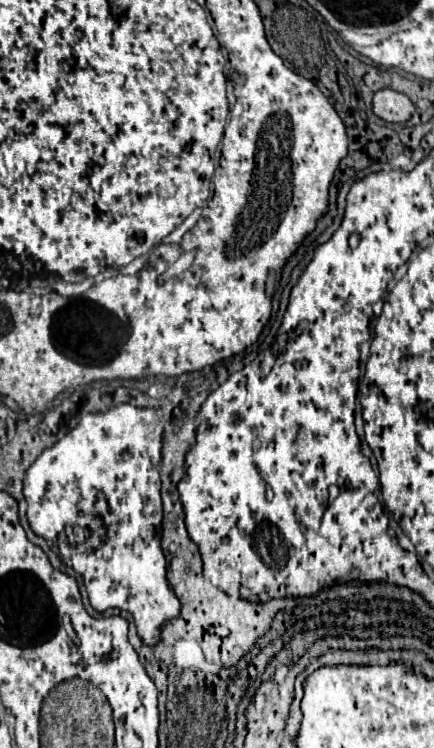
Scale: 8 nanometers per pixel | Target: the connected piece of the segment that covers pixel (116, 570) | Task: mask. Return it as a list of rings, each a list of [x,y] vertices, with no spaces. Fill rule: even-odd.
[[[118,404],[118,406],[112,406],[110,410],[104,410],[104,412],[94,412],[94,414],[84,414],[80,424],[66,436],[62,438],[60,442],[56,442],[54,446],[46,448],[38,458],[36,462],[28,468],[26,476],[24,476],[24,498],[28,502],[28,522],[30,522],[30,528],[34,530],[34,534],[46,538],[46,540],[52,540],[54,546],[58,548],[58,554],[62,558],[62,562],[70,568],[74,568],[78,574],[82,574],[84,578],[84,584],[86,584],[86,592],[88,592],[88,598],[90,598],[90,604],[94,610],[98,612],[104,612],[108,608],[118,608],[118,610],[126,610],[134,616],[136,620],[136,628],[138,628],[138,636],[142,638],[142,642],[146,646],[156,646],[160,642],[160,632],[164,628],[166,622],[174,620],[178,614],[180,614],[180,600],[176,596],[176,592],[170,588],[168,584],[168,578],[166,578],[166,556],[162,552],[162,546],[160,546],[160,532],[162,532],[162,498],[160,498],[160,488],[162,488],[162,480],[160,480],[160,462],[162,462],[162,436],[164,436],[164,418],[154,410],[154,408],[138,408],[138,406],[132,406],[132,404]],[[98,496],[104,496],[108,500],[108,506],[110,506],[110,514],[106,516],[106,526],[108,526],[108,536],[106,536],[106,544],[98,550],[94,548],[80,548],[80,544],[84,544],[90,536],[92,536],[92,530],[90,526],[80,526],[76,520],[78,516],[86,514],[86,512],[92,512]]]

